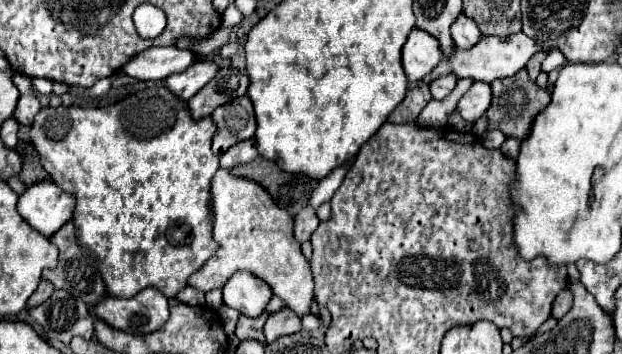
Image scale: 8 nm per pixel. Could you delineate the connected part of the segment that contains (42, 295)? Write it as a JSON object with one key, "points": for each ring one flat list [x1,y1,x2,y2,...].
{"points":[[41,279,39,281,39,287,37,287,37,291,29,297,29,301,27,301,27,307,31,309,31,307,37,307,37,305,41,305,43,301,47,301,49,297,51,297,51,293,53,293,53,285,49,283,49,281,45,281,45,279]]}

